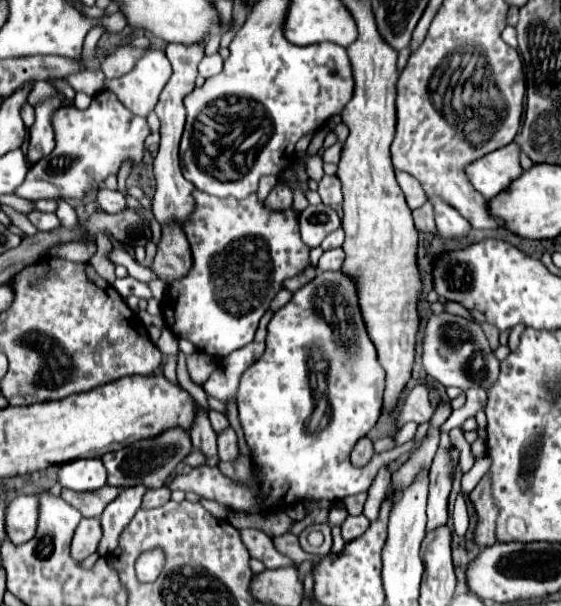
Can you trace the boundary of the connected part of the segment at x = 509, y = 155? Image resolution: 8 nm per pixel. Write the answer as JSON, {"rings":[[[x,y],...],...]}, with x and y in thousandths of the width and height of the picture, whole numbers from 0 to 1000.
{"rings":[[[906,238],[834,271],[831,290],[838,304],[866,330],[877,330],[877,323],[888,323],[891,317],[898,317],[898,310],[906,310],[906,304],[930,287],[923,254],[927,254],[927,244],[920,238]]]}

